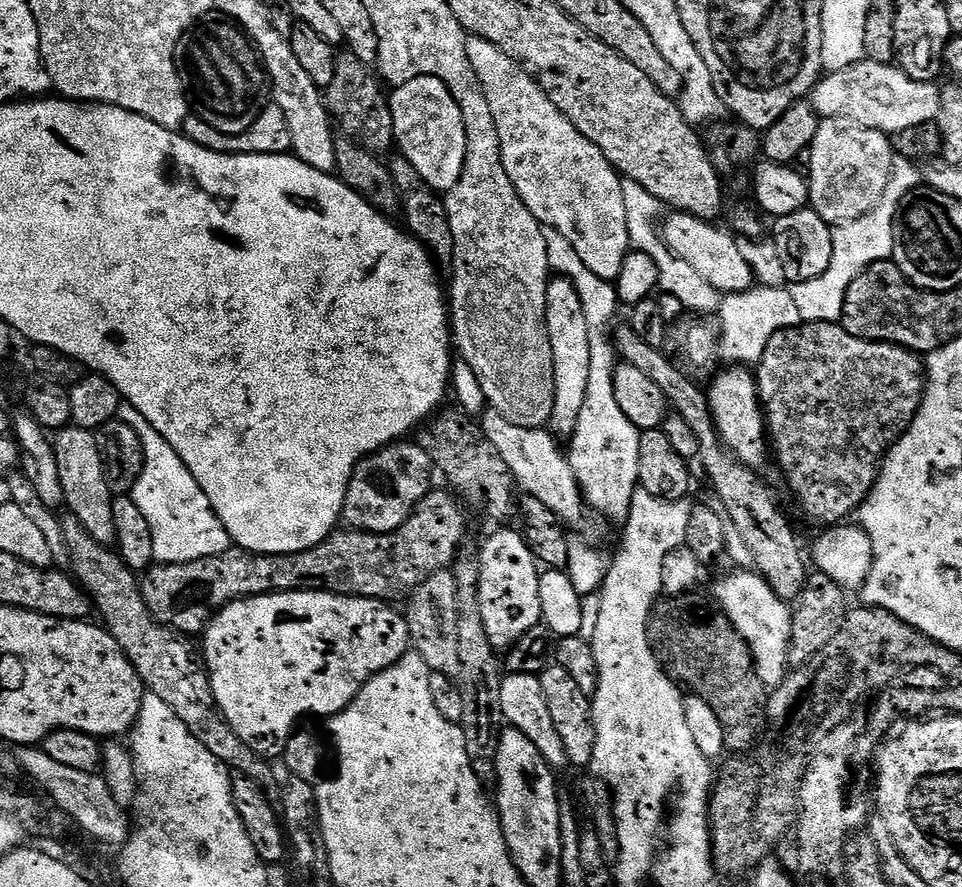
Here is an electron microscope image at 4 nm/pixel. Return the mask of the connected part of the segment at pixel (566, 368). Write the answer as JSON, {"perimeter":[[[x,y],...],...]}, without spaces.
{"perimeter":[[[567,278],[549,279],[546,290],[546,326],[550,330],[550,347],[554,349],[554,414],[551,431],[557,437],[571,437],[578,426],[578,414],[582,414],[582,402],[586,402],[586,382],[590,382],[590,334],[586,326],[586,314],[582,310],[582,298]]]}

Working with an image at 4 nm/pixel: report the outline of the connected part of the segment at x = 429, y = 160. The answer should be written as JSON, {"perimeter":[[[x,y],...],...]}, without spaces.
{"perimeter":[[[419,76],[397,85],[389,95],[389,104],[399,153],[432,189],[446,194],[461,177],[466,156],[465,120],[449,88],[438,78]]]}

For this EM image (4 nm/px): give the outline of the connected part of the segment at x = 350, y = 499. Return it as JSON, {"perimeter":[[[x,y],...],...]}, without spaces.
{"perimeter":[[[408,442],[388,444],[385,448],[371,452],[370,455],[356,463],[356,468],[352,471],[352,477],[346,490],[342,513],[343,523],[349,529],[358,532],[393,532],[398,530],[398,526],[402,526],[402,522],[406,522],[406,518],[410,518],[410,514],[416,509],[418,502],[422,502],[422,498],[426,498],[426,494],[433,491],[434,465],[430,454],[426,454],[426,450],[422,450],[419,442],[404,443]]]}

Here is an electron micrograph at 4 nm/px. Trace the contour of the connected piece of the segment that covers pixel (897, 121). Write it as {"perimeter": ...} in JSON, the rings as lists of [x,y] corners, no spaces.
{"perimeter":[[[867,58],[846,70],[827,73],[813,89],[810,99],[823,119],[852,120],[863,128],[893,136],[909,126],[934,122],[941,112],[943,91],[934,82],[920,83],[910,79],[895,65]]]}

